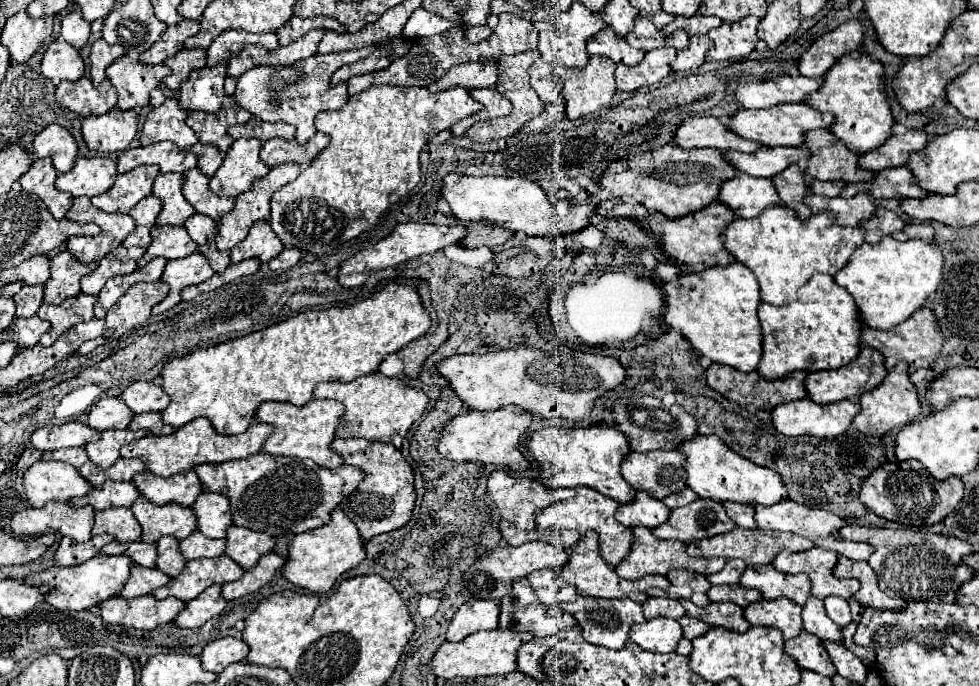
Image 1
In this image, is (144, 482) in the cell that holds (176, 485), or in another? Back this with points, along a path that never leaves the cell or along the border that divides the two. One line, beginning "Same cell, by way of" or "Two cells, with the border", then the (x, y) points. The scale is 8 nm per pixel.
Same cell, by way of (161, 484)

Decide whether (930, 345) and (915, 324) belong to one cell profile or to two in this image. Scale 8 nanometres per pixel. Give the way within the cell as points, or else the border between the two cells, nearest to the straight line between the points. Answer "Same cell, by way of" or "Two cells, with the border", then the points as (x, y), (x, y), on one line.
Same cell, by way of (924, 333)

